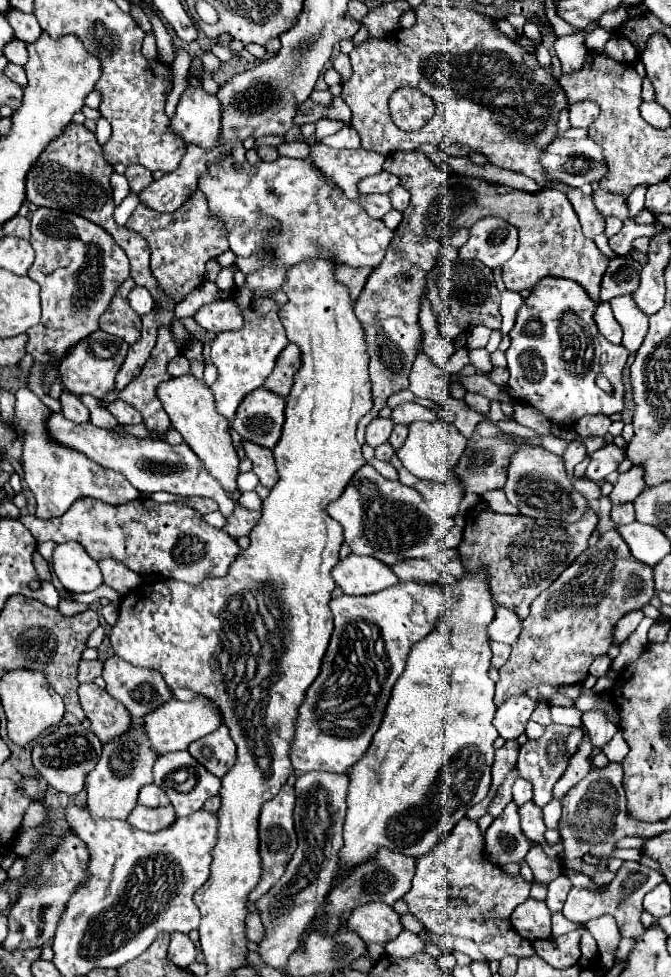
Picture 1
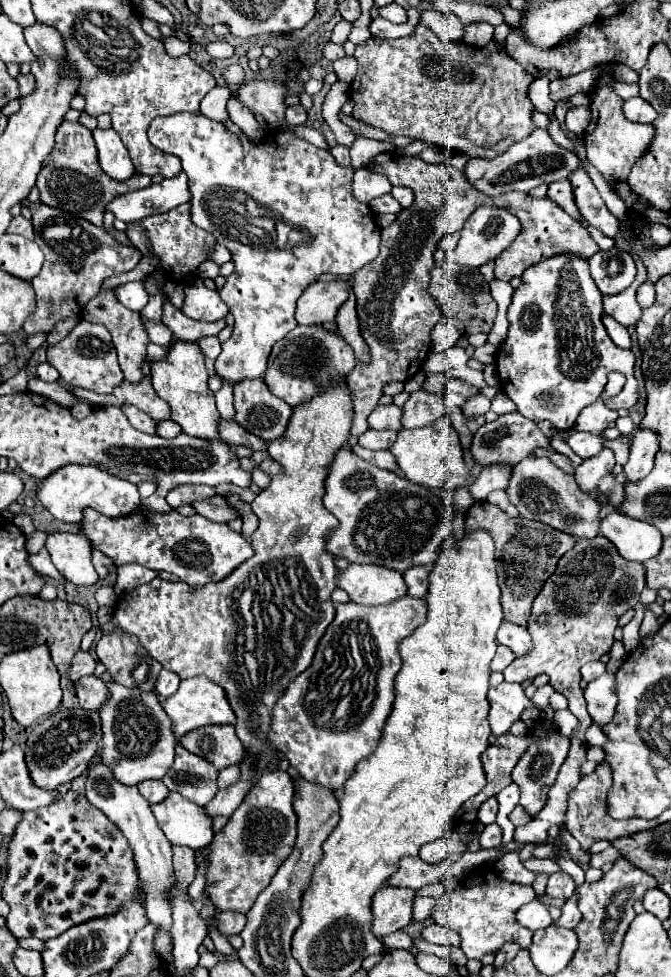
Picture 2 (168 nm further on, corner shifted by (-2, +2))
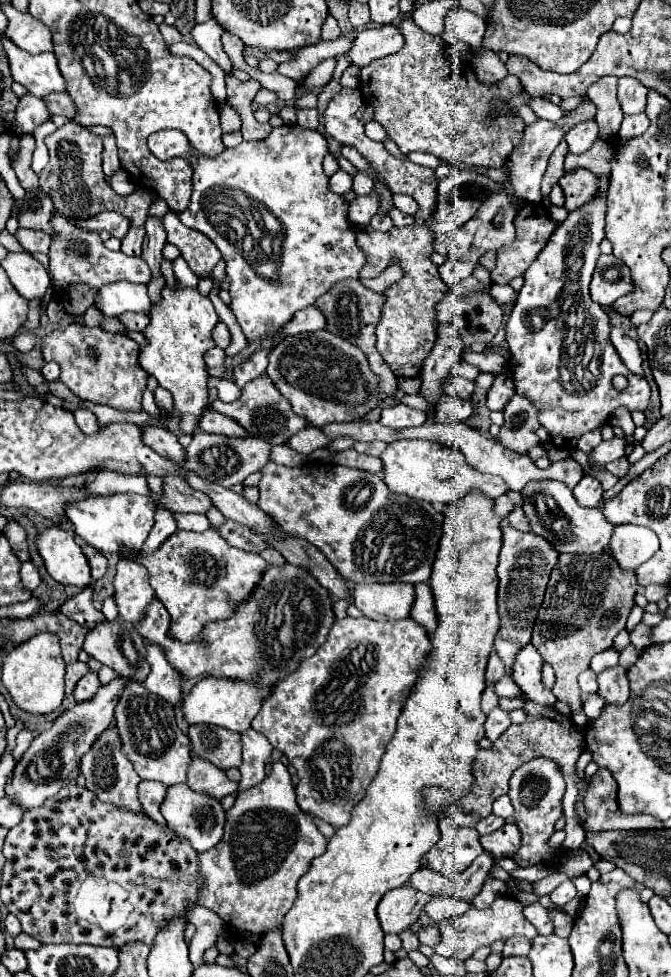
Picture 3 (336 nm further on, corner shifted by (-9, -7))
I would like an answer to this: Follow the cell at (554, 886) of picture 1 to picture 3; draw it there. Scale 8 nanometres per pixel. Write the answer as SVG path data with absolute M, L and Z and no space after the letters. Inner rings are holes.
M568 879L568 881L564 881L562 885L558 885L552 893L550 893L550 899L552 899L552 903L554 905L558 905L558 907L564 907L568 901L572 901L576 897L576 887L574 887L574 883Z

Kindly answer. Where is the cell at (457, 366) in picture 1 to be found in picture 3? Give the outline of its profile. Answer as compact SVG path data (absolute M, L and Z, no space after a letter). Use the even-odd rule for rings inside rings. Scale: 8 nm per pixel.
M460 359L460 361L458 361L454 367L452 367L452 373L454 373L454 375L468 377L468 379L472 379L472 381L474 381L474 379L478 377L478 373L480 373L480 371L478 371L478 367L474 367L474 365L466 363L464 359Z

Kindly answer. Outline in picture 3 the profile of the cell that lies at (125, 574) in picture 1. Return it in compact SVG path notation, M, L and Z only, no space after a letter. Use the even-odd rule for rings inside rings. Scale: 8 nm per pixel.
M84 541L80 543L80 547L82 547L84 555L88 557L88 565L90 565L90 571L92 571L92 579L98 581L106 573L106 557L102 553L98 553L94 547L86 545Z

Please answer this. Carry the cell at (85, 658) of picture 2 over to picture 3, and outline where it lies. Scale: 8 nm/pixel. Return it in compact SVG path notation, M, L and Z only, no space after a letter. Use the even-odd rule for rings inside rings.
M76 661L76 663L70 663L68 667L66 667L66 675L64 675L64 681L66 681L66 697L68 695L72 695L72 691L74 691L74 685L78 683L78 679L82 677L82 675L86 675L90 669L88 669L88 665L86 663L80 663L80 661Z

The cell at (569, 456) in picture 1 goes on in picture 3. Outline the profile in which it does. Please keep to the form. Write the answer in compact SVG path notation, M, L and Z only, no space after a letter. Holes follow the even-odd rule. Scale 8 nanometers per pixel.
M614 437L614 439L610 439L610 441L602 441L596 449L594 449L594 453L592 453L592 459L594 459L594 463L598 463L598 465L606 465L606 463L610 463L610 461L616 461L616 459L620 459L626 451L626 441L622 439L622 437Z

